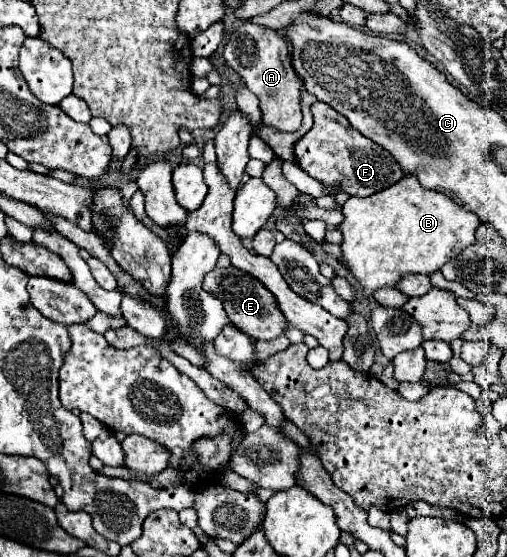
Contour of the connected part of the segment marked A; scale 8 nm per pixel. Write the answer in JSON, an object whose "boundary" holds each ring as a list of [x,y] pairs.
{"boundary":[[[244,22],[232,34],[230,42],[224,48],[226,62],[244,78],[250,92],[254,92],[260,100],[262,122],[280,132],[294,132],[300,128],[302,112],[300,112],[300,88],[302,82],[296,78],[294,68],[288,58],[288,44],[270,28]]]}

